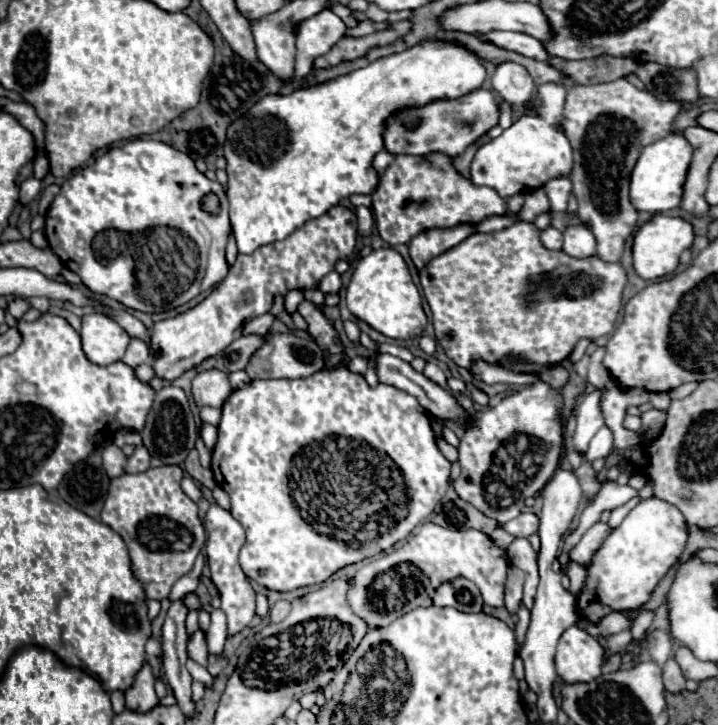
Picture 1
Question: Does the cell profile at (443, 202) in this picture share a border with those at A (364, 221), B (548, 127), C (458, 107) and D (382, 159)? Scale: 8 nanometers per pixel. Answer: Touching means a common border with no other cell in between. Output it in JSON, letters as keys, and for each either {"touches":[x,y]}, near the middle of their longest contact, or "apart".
{"A":{"touches":[373,218]},"B":{"touches":[488,186]},"C":{"touches":[426,153]},"D":{"touches":[389,165]}}

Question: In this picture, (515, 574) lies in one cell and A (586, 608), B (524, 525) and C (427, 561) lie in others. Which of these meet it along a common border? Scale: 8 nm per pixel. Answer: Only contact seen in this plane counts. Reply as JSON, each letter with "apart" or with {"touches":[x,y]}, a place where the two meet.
{"A":"apart","B":"apart","C":{"touches":[505,584]}}

